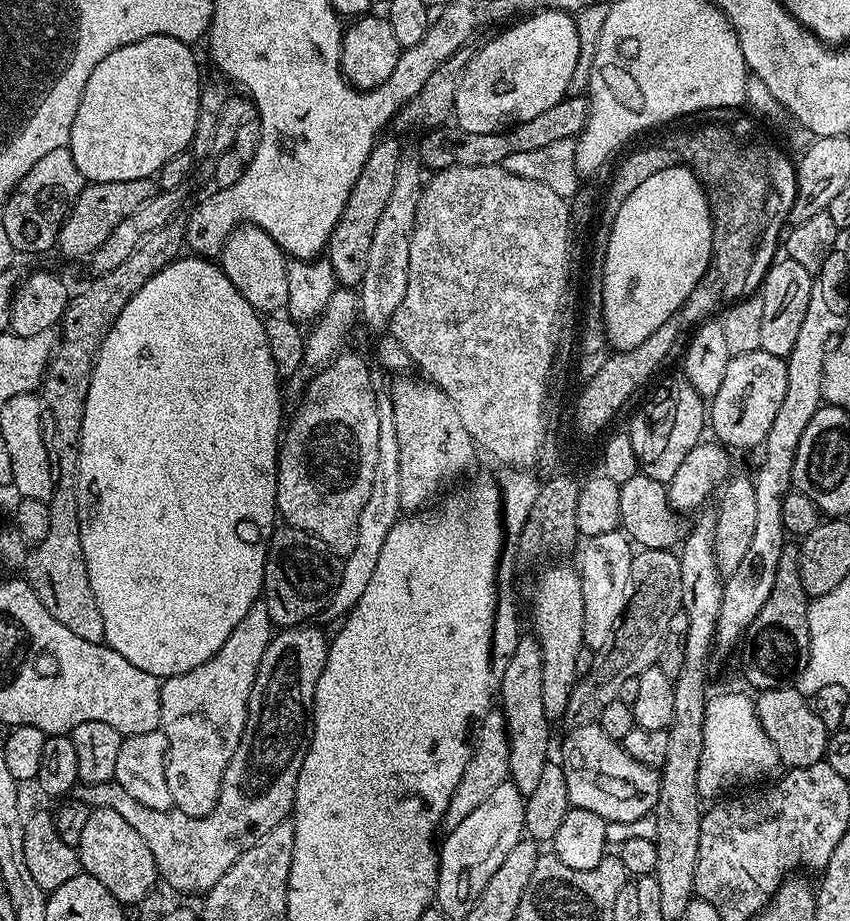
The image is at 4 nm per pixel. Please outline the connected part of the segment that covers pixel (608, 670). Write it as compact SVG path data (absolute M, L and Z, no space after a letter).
M646 548L632 557L632 590L628 609L616 625L612 643L597 655L590 674L577 679L568 703L569 725L599 721L602 709L618 700L618 689L628 679L640 676L642 670L653 667L660 659L662 642L670 626L670 618L681 611L682 566L675 551L666 548Z

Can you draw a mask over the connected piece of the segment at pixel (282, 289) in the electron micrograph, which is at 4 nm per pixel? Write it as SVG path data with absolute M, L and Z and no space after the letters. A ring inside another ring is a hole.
M242 224L226 238L218 257L226 278L234 282L238 294L250 302L261 314L276 314L287 309L287 268L289 257L280 249L278 242L252 224Z

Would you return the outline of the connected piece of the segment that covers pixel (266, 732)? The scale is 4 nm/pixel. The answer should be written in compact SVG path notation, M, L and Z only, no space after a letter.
M311 623L297 624L294 628L277 631L262 654L262 662L250 690L244 733L238 742L238 750L234 750L234 758L230 758L226 766L226 774L222 774L218 802L209 816L191 816L175 810L150 810L150 806L142 806L142 802L137 802L131 794L122 790L122 786L110 780L79 789L78 799L86 802L89 808L114 810L122 814L122 818L126 818L126 822L130 822L130 826L134 826L138 834L142 834L146 846L150 846L150 854L154 854L159 879L170 885L177 894L207 894L214 882L218 882L218 878L222 878L222 874L226 874L226 870L230 870L230 866L234 866L234 862L238 862L238 858L242 858L242 854L246 854L250 846L270 834L270 830L274 830L278 822L291 817L292 804L296 801L298 774L302 770L302 762L312 741L314 694L318 678L326 666L330 643L327 635L324 637L318 629L312 627Z

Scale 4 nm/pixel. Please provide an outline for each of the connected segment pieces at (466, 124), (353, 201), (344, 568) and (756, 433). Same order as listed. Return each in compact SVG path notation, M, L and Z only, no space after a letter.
M536 10L512 23L516 22L517 24L510 25L505 32L498 33L493 40L486 41L484 45L481 43L479 47L477 47L474 58L470 58L470 62L466 66L466 70L458 82L454 120L458 127L464 131L475 134L490 134L491 132L509 129L516 123L526 123L528 119L538 117L538 114L545 113L546 110L549 110L550 107L569 95L568 87L570 86L571 78L574 76L575 67L578 66L578 60L581 56L581 43L579 40L579 31L576 29L575 19L573 19L569 13L561 12L559 10Z
M377 139L370 150L366 166L362 166L362 174L358 174L358 182L354 182L350 198L346 198L346 206L328 239L326 257L333 267L336 283L350 289L355 289L364 281L366 262L370 259L370 242L374 242L374 229L378 226L378 218L382 218L382 210L386 210L386 201L394 190L394 177L398 174L402 149L398 141L384 139Z
M377 395L378 406L378 462L374 465L374 482L370 486L370 498L366 498L366 506L362 506L362 515L358 517L358 539L354 550L343 557L340 566L340 581L334 590L328 605L320 611L319 619L336 620L348 615L353 606L362 598L374 569L378 567L378 557L382 554L382 545L386 542L386 534L395 526L402 515L402 481L398 475L398 434L394 430L394 406L391 395Z
M765 352L734 356L728 361L718 394L710 397L710 432L721 445L735 448L754 448L763 445L770 425L786 395L787 359Z

